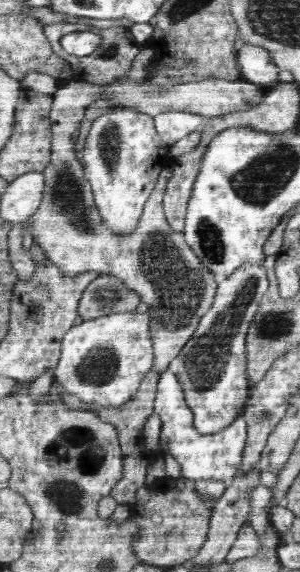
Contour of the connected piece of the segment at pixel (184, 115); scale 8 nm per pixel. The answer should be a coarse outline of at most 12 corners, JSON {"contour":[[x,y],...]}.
{"contour":[[166,110],[154,117],[164,144],[171,146],[201,130],[200,115]]}

